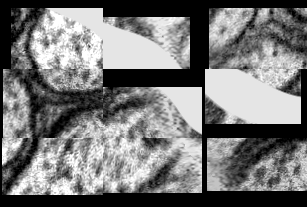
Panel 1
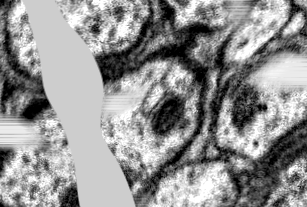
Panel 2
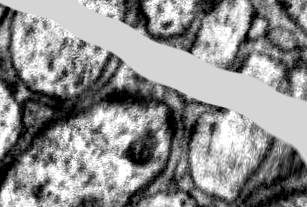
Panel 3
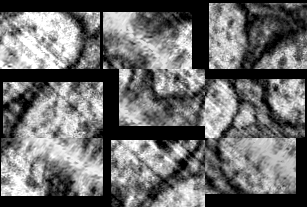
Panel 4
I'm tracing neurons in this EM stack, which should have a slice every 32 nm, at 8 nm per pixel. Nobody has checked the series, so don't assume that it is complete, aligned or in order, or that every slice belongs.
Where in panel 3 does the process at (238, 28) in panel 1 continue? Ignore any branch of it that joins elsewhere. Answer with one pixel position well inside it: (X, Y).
(223, 29)

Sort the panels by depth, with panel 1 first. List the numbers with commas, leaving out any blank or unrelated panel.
1, 2, 4, 3

